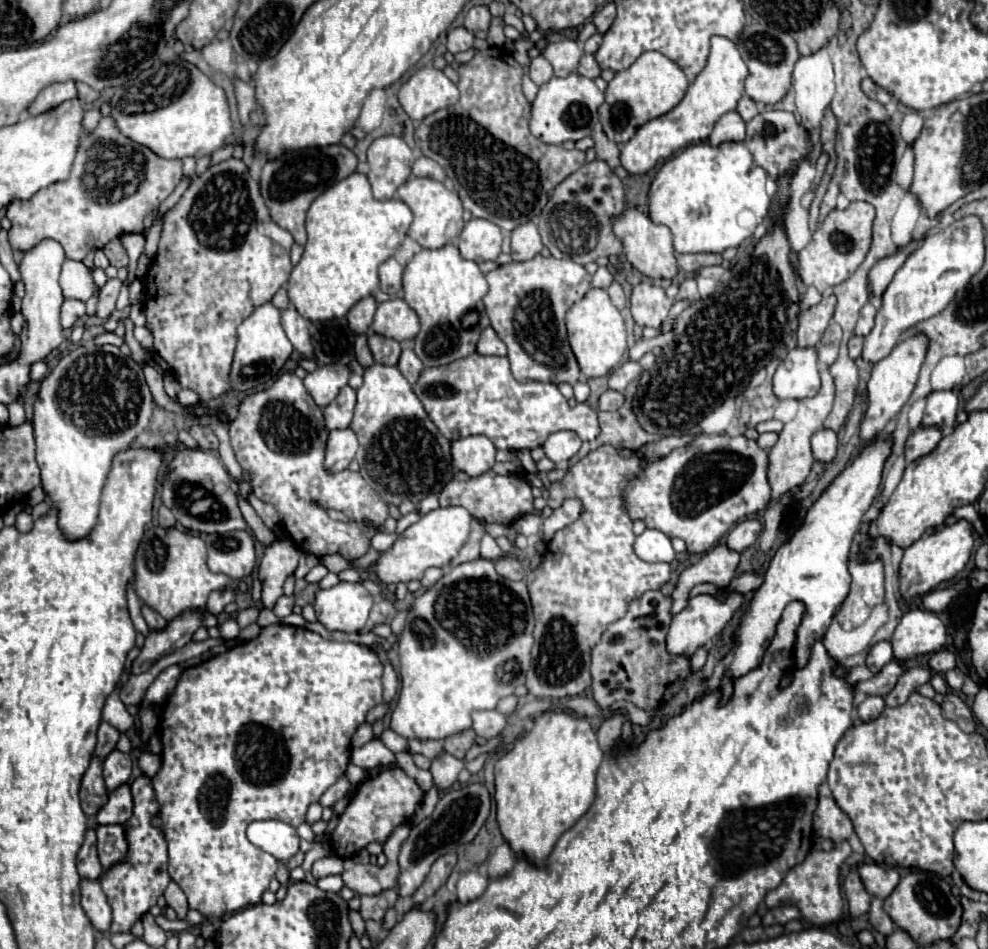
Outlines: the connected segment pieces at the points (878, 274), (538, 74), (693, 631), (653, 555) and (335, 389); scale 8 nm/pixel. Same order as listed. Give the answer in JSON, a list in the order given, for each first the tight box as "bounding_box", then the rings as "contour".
[{"bounding_box":[868,242,918,296],"contour":[[[910,242],[904,250],[892,254],[892,256],[888,256],[888,258],[882,258],[882,260],[870,270],[870,274],[868,274],[868,278],[870,278],[870,294],[878,294],[878,296],[884,294],[884,290],[886,290],[888,284],[892,282],[896,270],[898,270],[898,268],[904,264],[904,260],[916,250],[916,246],[918,246],[916,242]]]},{"bounding_box":[528,54,554,86],"contour":[[[540,54],[538,58],[534,58],[534,60],[530,62],[530,74],[528,74],[528,76],[540,86],[540,84],[546,84],[554,74],[552,74],[550,62]]]},{"bounding_box":[666,594,744,656],"contour":[[[728,594],[724,602],[716,600],[714,596],[696,596],[696,598],[690,598],[688,606],[676,614],[672,618],[672,624],[670,624],[670,632],[666,636],[666,650],[670,654],[682,654],[682,656],[692,656],[700,646],[706,646],[732,618],[732,614],[740,608],[744,596],[742,594]]]},{"bounding_box":[634,530,676,562],"contour":[[[644,530],[636,538],[634,552],[644,562],[672,562],[676,556],[670,538],[660,530]]]},{"bounding_box":[304,364,350,408],"contour":[[[326,364],[326,366],[318,366],[314,372],[310,372],[304,378],[304,386],[310,392],[310,396],[314,398],[314,402],[324,408],[328,406],[340,392],[340,388],[344,388],[348,384],[350,378],[350,368],[344,364]]]}]

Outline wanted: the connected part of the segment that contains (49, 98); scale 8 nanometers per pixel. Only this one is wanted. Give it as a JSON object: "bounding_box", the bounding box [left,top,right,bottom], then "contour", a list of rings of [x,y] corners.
{"bounding_box":[28,80,78,114],"contour":[[[72,80],[62,82],[62,84],[50,84],[36,96],[36,100],[34,100],[34,104],[30,104],[28,112],[30,114],[42,114],[42,112],[62,104],[64,100],[70,100],[76,96],[78,96],[78,92],[76,92],[76,86]]]}

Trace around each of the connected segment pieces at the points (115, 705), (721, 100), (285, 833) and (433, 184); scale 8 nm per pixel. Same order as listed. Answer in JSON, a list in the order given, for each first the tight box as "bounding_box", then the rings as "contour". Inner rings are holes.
[{"bounding_box":[102,690,134,732],"contour":[[[114,690],[114,694],[106,700],[104,710],[102,710],[102,720],[112,724],[114,728],[118,728],[118,732],[126,732],[134,724],[134,718],[126,712],[126,706],[120,702],[118,692],[120,690]]]},{"bounding_box":[620,36,748,174],"contour":[[[714,36],[708,64],[690,84],[682,102],[674,106],[670,112],[654,120],[648,120],[642,128],[638,128],[636,136],[622,146],[622,154],[620,154],[622,166],[630,174],[646,174],[658,164],[658,160],[670,158],[674,152],[678,152],[688,144],[704,142],[710,136],[714,124],[720,120],[720,116],[736,110],[738,100],[742,98],[742,92],[744,92],[746,76],[748,76],[748,68],[740,58],[736,44],[728,38]]]},{"bounding_box":[248,820,300,862],"contour":[[[264,820],[248,826],[248,840],[260,850],[272,854],[280,862],[288,862],[300,844],[296,828],[280,820]]]},{"bounding_box":[390,172,464,248],"contour":[[[410,172],[410,180],[404,182],[396,196],[390,198],[394,200],[400,198],[402,202],[406,202],[414,214],[414,222],[406,232],[406,236],[410,236],[412,240],[416,240],[422,248],[442,248],[446,244],[452,244],[458,240],[464,220],[462,220],[462,202],[458,198],[456,192],[452,192],[453,182],[446,176],[444,182],[434,180],[434,178],[426,178],[426,176],[414,176]],[[446,182],[446,186],[444,185]]]}]

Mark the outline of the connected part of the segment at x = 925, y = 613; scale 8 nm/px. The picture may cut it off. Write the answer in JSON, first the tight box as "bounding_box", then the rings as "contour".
{"bounding_box":[892,608,946,660],"contour":[[[924,608],[908,610],[892,636],[896,660],[908,660],[938,652],[946,642],[946,628],[942,620]]]}

